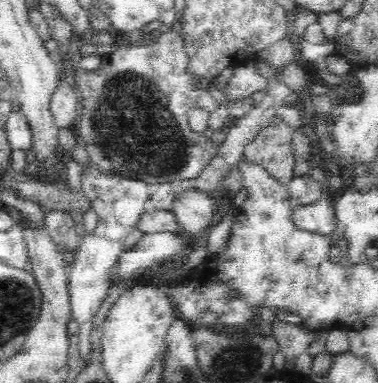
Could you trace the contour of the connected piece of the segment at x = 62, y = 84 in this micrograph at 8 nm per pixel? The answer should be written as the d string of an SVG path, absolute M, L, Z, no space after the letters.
M61 79L51 94L49 110L53 114L55 125L59 129L74 129L79 117L75 87Z

